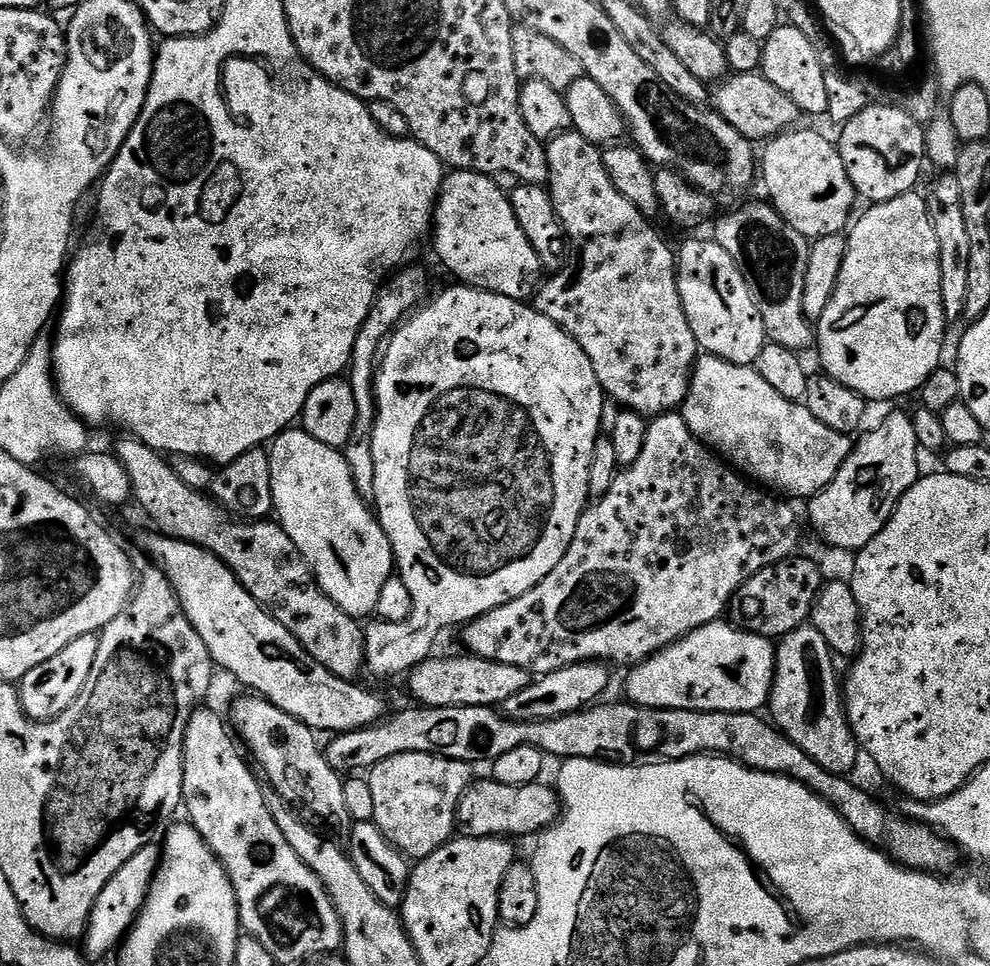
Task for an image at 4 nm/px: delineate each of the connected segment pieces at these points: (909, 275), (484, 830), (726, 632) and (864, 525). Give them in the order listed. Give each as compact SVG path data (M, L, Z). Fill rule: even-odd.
M913 190L902 194L898 198L890 198L890 202L873 204L865 207L865 212L855 217L846 239L846 258L842 258L842 270L838 274L838 286L834 286L834 294L821 314L814 328L814 348L820 351L820 364L823 375L842 382L842 386L850 386L858 395L869 402L875 400L896 400L899 396L908 396L919 393L921 386L934 374L936 368L941 367L940 355L944 352L944 324L946 317L942 306L942 266L938 254L938 238L934 229L930 227L930 214L926 214L926 202L919 191Z
M485 778L477 779L468 785L460 798L460 805L456 811L456 822L459 831L465 836L494 836L497 838L513 838L512 836L535 837L550 825L556 823L562 815L560 794L555 787L544 785L544 782L527 784L526 786L506 786L502 782Z
M723 619L710 622L690 634L686 634L673 644L667 644L662 651L655 652L653 656L647 656L642 663L635 665L628 676L628 696L627 699L633 704L643 708L669 708L670 710L694 710L695 712L755 712L759 713L768 703L768 698L772 694L772 679L776 673L776 644L767 640L764 636L743 632L735 623L727 622Z
M907 411L890 413L877 428L866 432L859 437L860 441L857 439L853 443L852 452L846 458L846 462L842 462L836 477L828 483L824 491L816 493L807 501L808 520L812 523L813 530L830 547L841 548L842 551L849 552L849 554L859 552L884 529L893 510L896 509L896 504L904 497L906 490L910 490L910 486L914 486L922 475L920 460L916 457L918 445L912 417Z

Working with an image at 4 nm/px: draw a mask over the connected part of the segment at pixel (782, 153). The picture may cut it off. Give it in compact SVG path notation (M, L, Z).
M803 128L781 132L779 136L773 136L763 145L762 180L764 176L764 188L769 196L767 199L778 215L787 224L794 226L798 234L807 236L809 241L814 241L820 236L835 236L843 233L853 219L852 207L858 204L858 197L850 182L850 174L846 174L846 166L842 166L839 147L833 141L831 144L822 133Z

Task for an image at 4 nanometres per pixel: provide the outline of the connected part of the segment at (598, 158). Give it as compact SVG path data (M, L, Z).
M574 130L561 132L560 135L547 141L546 158L548 159L548 192L552 195L552 205L558 214L560 224L564 228L567 243L576 247L576 256L580 259L580 265L576 272L560 272L557 276L552 276L543 281L534 293L534 306L550 322L554 322L563 332L570 334L582 350L586 350L586 358L590 358L590 366L594 366L594 374L598 374L598 382L604 387L605 397L614 400L621 409L636 412L645 418L655 418L662 416L666 412L676 412L683 405L688 397L688 388L692 383L692 369L698 359L698 345L694 338L694 330L690 330L690 322L686 322L686 310L682 310L682 298L678 294L678 282L676 281L676 252L662 237L656 233L656 228L649 217L644 216L630 202L630 198L622 198L618 186L610 182L610 174L606 174L604 165L604 153L597 145L590 143L582 134Z

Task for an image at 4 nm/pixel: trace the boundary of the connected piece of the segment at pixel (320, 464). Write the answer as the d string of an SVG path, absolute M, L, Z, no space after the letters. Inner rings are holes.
M293 426L284 429L275 440L271 441L268 461L270 462L270 486L272 487L272 507L275 519L280 527L286 530L286 534L292 539L294 546L298 546L298 550L304 555L304 560L311 566L312 575L316 577L316 584L346 614L357 618L365 618L364 616L368 615L371 617L378 606L382 586L386 586L386 582L394 575L394 557L390 546L390 538L382 530L376 512L370 507L369 501L364 500L358 494L356 483L350 474L350 466L346 462L343 451L326 446L326 442L318 442L318 438L314 438L311 434L305 432L303 427Z

